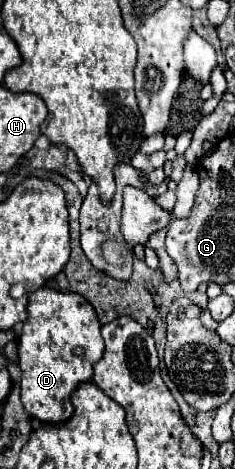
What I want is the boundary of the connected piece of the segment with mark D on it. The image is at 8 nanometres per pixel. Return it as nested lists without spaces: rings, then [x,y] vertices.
[[[39,289],[31,293],[29,307],[27,307],[27,321],[23,325],[23,335],[19,341],[19,367],[23,371],[20,379],[20,398],[25,405],[25,411],[43,421],[43,423],[65,423],[73,415],[71,393],[85,381],[93,377],[93,363],[103,357],[105,345],[101,337],[101,323],[95,315],[95,309],[87,299],[73,292],[53,291],[53,289]]]

